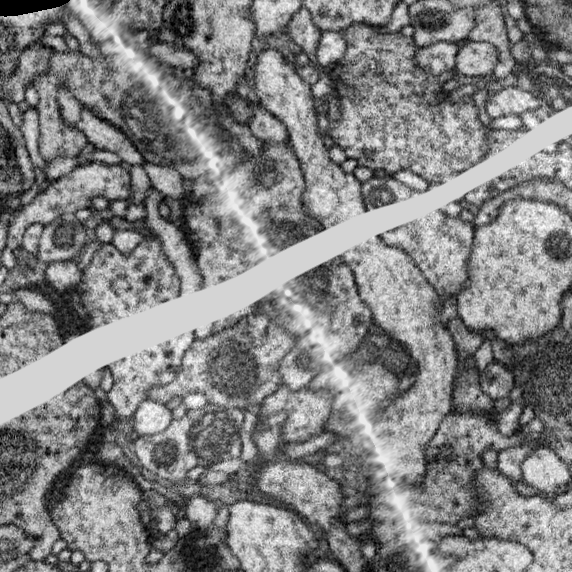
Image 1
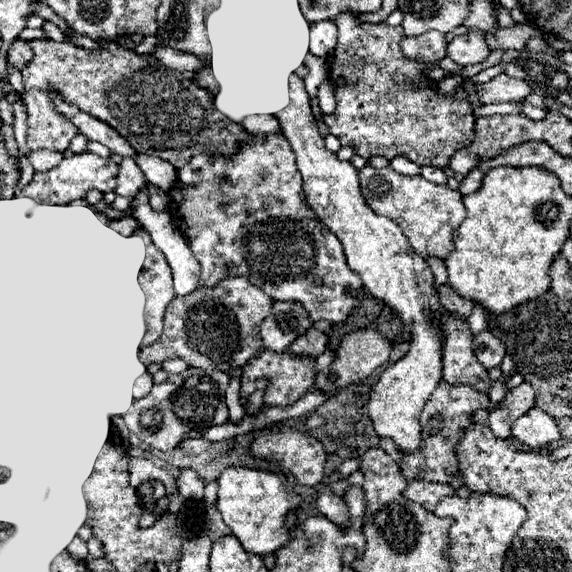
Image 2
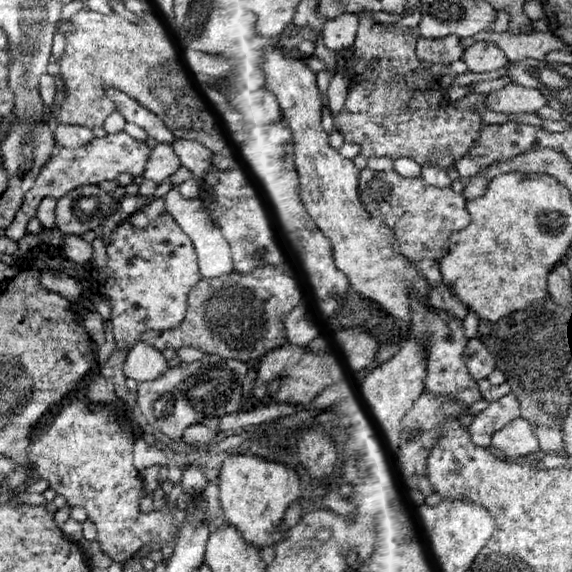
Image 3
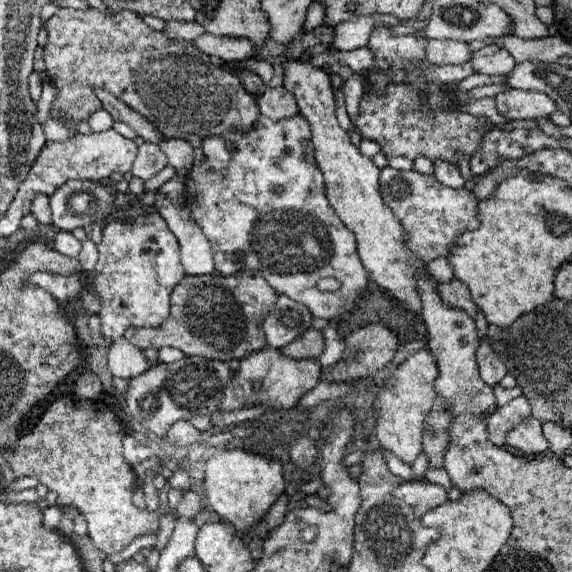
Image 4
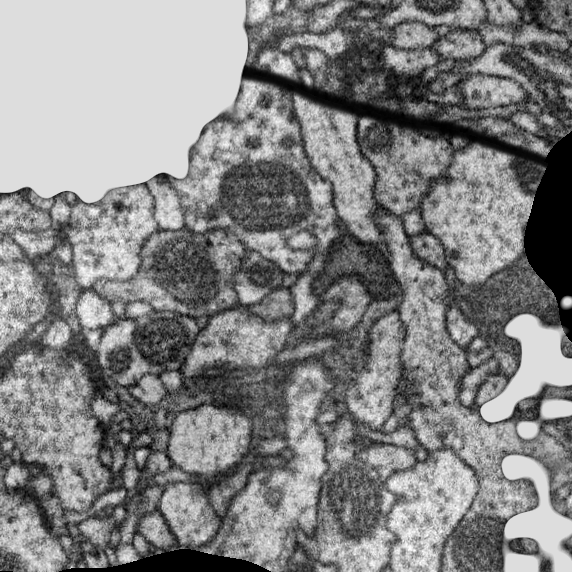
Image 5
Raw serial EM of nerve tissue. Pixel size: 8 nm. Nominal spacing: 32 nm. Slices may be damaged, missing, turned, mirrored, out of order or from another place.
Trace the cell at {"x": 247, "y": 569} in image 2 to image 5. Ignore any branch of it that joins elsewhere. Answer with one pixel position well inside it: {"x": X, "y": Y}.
{"x": 188, "y": 511}

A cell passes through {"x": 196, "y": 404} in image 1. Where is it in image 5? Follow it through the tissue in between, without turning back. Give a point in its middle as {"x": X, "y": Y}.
{"x": 135, "y": 310}

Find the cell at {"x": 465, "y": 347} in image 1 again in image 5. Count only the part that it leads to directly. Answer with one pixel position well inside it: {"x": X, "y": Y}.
{"x": 428, "y": 248}

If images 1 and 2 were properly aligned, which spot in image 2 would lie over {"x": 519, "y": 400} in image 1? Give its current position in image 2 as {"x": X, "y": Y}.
{"x": 510, "y": 365}

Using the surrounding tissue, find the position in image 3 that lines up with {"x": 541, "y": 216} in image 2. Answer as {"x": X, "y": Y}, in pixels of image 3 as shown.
{"x": 547, "y": 227}

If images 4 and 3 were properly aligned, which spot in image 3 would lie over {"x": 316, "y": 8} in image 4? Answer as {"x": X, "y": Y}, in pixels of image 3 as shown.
{"x": 304, "y": 5}

